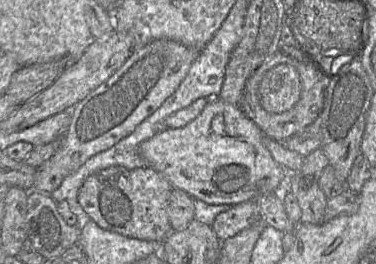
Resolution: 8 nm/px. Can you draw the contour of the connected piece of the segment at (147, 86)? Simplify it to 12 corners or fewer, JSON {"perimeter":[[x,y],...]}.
{"perimeter":[[171,39],[132,50],[71,109],[36,169],[51,194],[176,91],[199,52]]}

